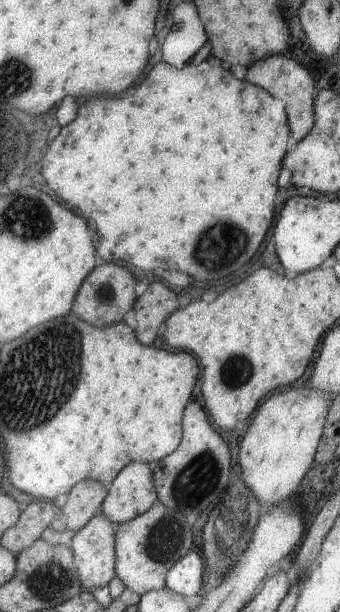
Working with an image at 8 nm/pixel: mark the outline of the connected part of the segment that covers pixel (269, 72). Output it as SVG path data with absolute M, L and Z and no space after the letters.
M278 54L278 56L266 56L262 60L256 60L254 64L248 66L244 80L248 80L251 84L256 84L256 86L266 90L273 98L282 100L286 110L289 135L296 142L302 140L308 133L308 130L314 126L313 104L314 98L317 96L317 93L314 91L314 80L306 72L306 68L296 64L292 58Z

